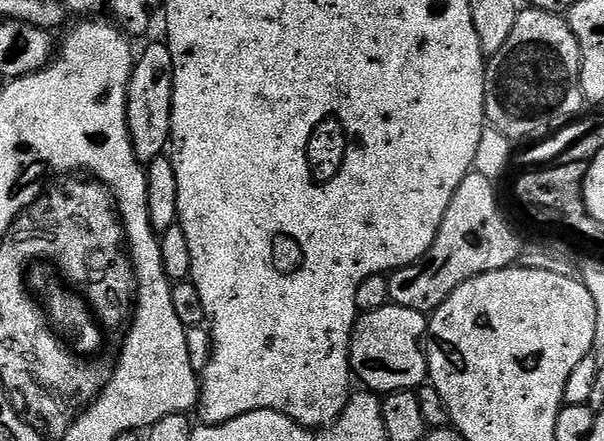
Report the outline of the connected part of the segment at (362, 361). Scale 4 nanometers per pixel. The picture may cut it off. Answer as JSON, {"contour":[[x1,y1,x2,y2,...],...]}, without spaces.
{"contour":[[388,303,377,311,362,314,351,333,351,372,364,381,366,388,376,395,418,390,428,380,427,335,428,314,409,307]]}

